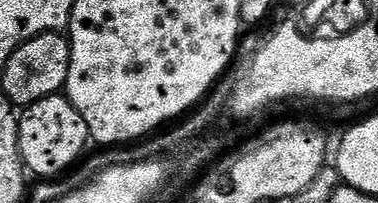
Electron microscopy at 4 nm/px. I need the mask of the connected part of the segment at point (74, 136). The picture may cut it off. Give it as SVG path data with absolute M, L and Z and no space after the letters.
M65 95L49 96L35 104L25 105L18 121L18 149L23 165L31 173L34 171L38 176L58 176L68 171L81 158L86 144L90 143L90 131L84 118L80 118Z

